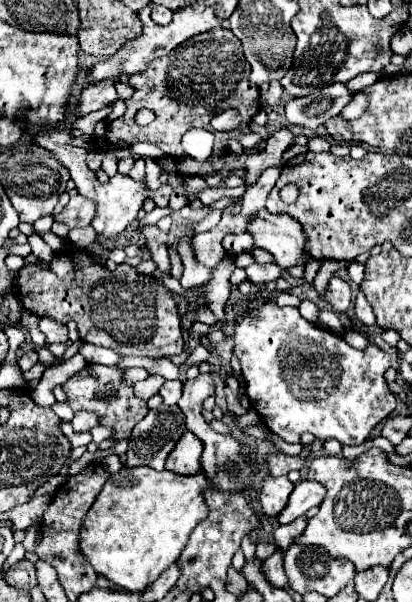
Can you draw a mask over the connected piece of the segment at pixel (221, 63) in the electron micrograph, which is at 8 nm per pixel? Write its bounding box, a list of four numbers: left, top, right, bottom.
[105,27,261,177]

